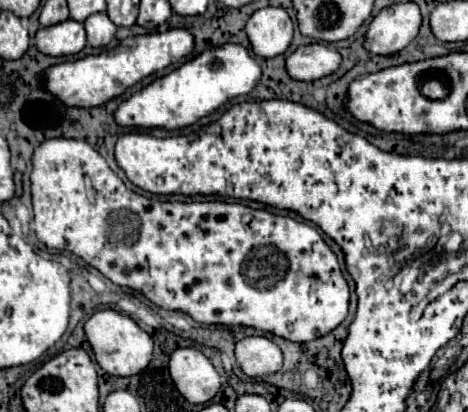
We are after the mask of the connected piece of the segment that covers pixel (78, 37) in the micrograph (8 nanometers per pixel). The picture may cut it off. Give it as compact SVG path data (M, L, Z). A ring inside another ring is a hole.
M62 21L60 25L40 27L36 33L36 47L40 53L50 57L76 55L86 45L86 33L78 21Z

